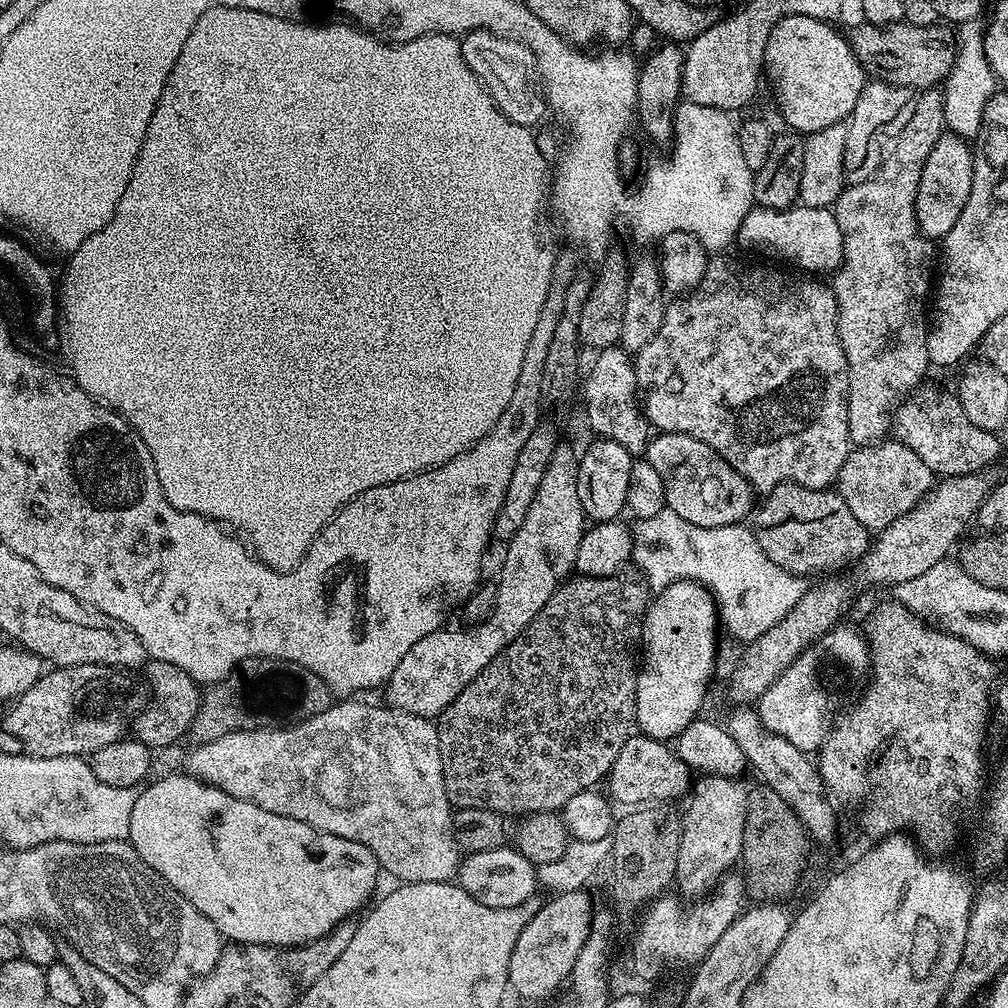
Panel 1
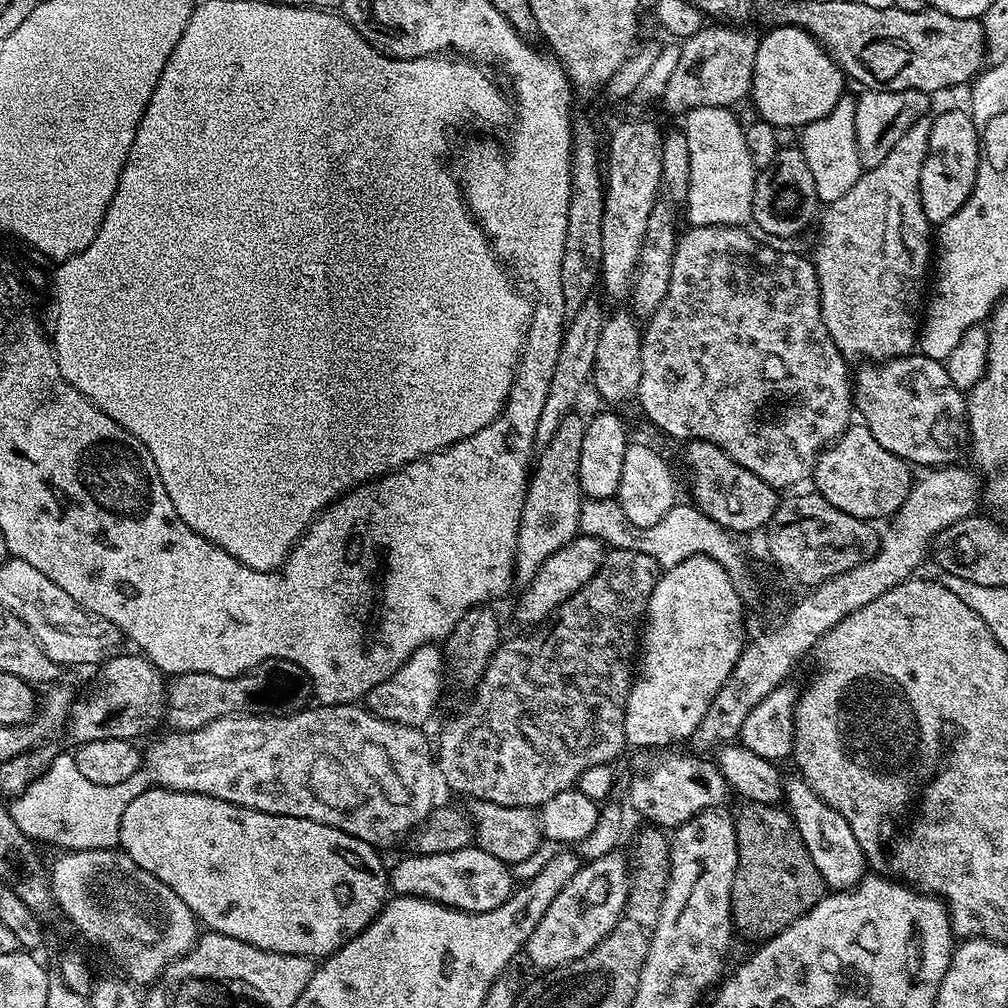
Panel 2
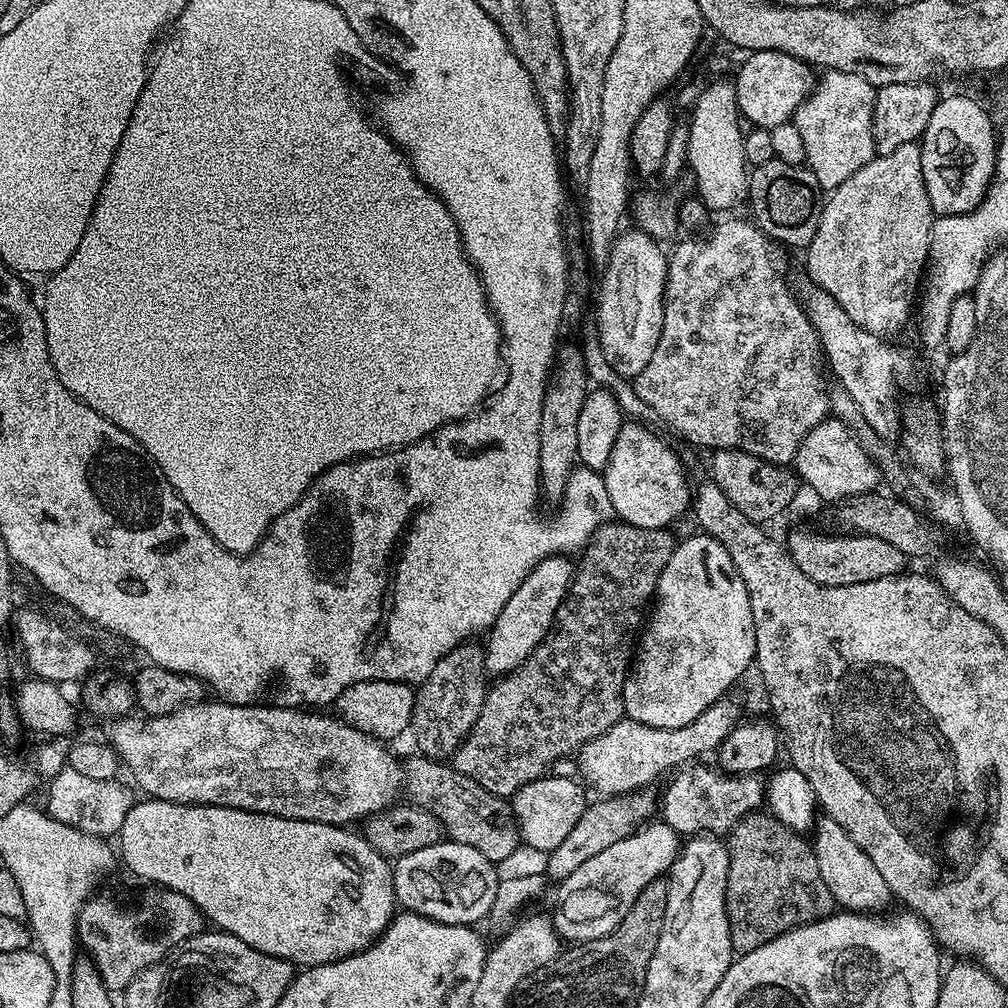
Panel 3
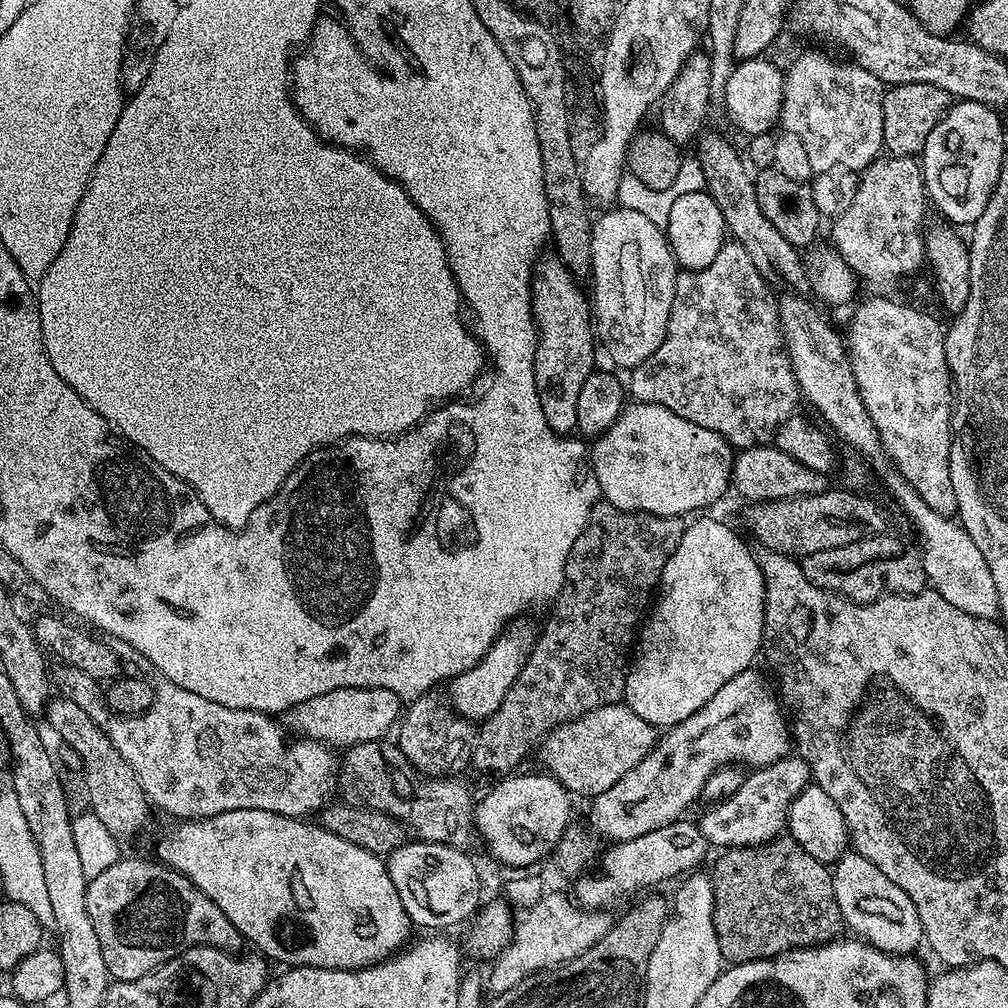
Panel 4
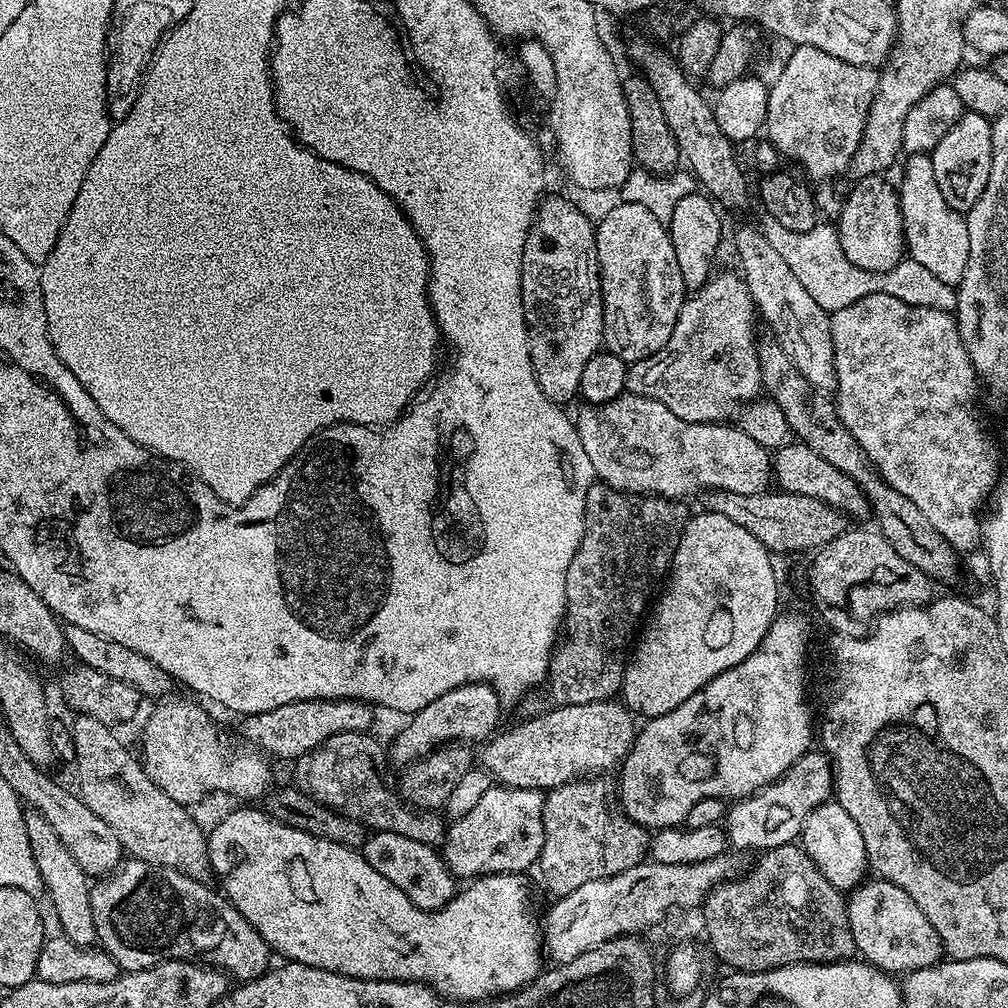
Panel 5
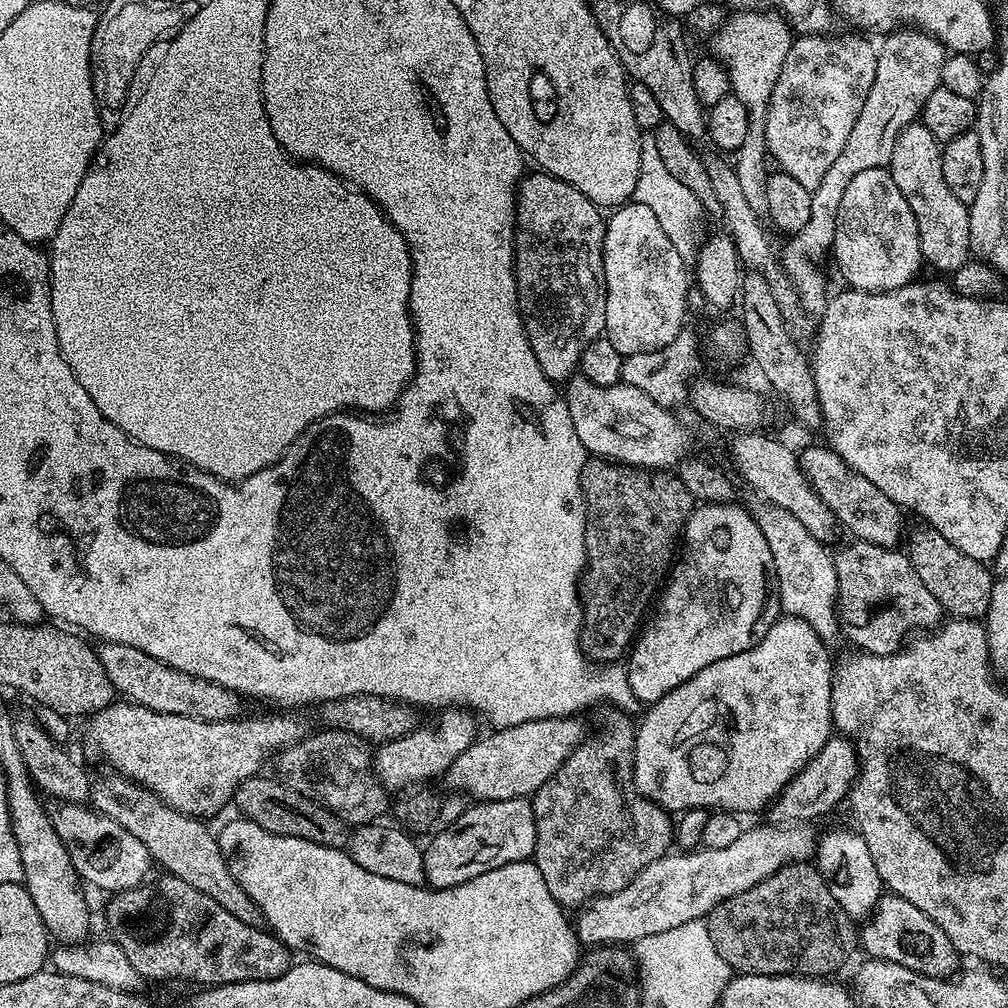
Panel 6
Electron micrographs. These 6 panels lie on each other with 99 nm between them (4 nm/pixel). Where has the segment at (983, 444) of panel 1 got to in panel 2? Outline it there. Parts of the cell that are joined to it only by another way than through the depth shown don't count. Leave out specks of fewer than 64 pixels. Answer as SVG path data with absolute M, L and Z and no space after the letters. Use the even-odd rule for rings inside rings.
M909 354L906 356L897 356L895 360L877 363L875 366L868 366L865 372L855 373L854 376L854 408L858 413L859 419L870 430L870 434L874 434L874 438L878 438L878 443L885 450L890 450L890 454L894 454L898 458L908 461L909 465L925 464L925 469L932 470L937 466L952 466L957 463L956 460L960 456L960 439L963 441L966 436L966 396L961 389L954 386L954 382L950 382L950 374L947 367L941 361L934 358L926 358L919 354Z

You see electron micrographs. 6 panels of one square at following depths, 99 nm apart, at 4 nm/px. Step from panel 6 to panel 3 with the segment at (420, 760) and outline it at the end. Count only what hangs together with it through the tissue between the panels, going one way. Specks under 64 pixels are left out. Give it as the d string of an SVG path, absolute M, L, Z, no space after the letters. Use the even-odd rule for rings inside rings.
M567 555L547 556L510 594L510 602L502 606L502 614L493 622L491 628L486 633L486 643L484 644L484 669L493 677L499 678L508 675L543 642L546 634L552 629L552 623L556 617L556 611L565 596L568 595L568 585L572 583L574 575L574 564Z

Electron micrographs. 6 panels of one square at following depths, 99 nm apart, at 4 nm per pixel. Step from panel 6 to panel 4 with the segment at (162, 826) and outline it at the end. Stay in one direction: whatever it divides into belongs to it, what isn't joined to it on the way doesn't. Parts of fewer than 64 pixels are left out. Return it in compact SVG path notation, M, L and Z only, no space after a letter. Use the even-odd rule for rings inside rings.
M63 698L53 699L49 703L47 716L49 726L61 736L59 739L69 744L80 756L82 769L84 768L84 788L92 803L89 804L90 810L96 815L98 822L102 822L102 826L106 826L106 830L110 830L110 834L121 842L127 842L131 836L138 835L148 824L150 801L144 795L142 786L138 786L134 770L130 770L126 758L122 758L122 754L114 750L104 729L96 725L94 718L90 718L90 714L82 710L82 706Z

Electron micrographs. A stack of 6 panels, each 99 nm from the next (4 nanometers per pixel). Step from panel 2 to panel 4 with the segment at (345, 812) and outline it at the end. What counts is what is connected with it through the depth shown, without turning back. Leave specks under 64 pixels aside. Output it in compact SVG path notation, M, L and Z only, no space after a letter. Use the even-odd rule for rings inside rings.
M65 663L59 667L53 667L50 672L55 691L57 688L63 699L82 706L82 710L94 718L110 738L114 750L118 750L130 770L134 770L144 795L155 807L157 804L162 811L177 816L177 821L208 820L230 810L270 810L274 814L304 818L309 815L307 812L319 813L321 808L333 803L336 784L338 788L337 753L318 740L289 738L281 721L269 713L222 706L210 702L210 698L202 698L202 694L194 694L194 690L178 692L174 682L161 679L160 685L155 685L152 705L141 716L117 716L109 708L101 685L90 678L90 674ZM176 696L185 712L168 712L168 708L175 706Z

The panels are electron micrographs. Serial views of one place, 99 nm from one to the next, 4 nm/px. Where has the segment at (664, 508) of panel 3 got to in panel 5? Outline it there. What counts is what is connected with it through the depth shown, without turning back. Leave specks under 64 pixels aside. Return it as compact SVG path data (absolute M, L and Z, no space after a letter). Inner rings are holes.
M625 394L605 404L588 404L580 413L575 413L574 423L582 450L590 458L592 471L603 483L619 492L629 494L651 494L669 498L684 498L695 488L699 490L734 490L734 494L758 494L769 491L770 481L774 476L774 460L769 449L764 448L750 434L738 426L731 428L731 423L695 424L686 422L666 410L662 402L645 396Z

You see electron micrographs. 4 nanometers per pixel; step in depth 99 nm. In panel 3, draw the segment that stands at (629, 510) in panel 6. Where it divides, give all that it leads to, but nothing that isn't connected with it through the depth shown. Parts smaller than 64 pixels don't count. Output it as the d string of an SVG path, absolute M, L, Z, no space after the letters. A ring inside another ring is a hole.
M616 522L588 539L579 553L580 564L578 560L572 583L568 585L568 595L558 606L552 629L522 666L499 677L496 685L493 683L487 689L485 704L472 732L450 757L453 768L466 774L466 778L474 778L474 782L490 790L490 794L511 798L522 786L545 775L555 760L571 752L579 753L584 744L622 719L625 715L624 681L634 656L634 641L641 631L646 609L655 597L662 570L666 570L666 562L670 562L674 547L670 533L668 528L639 528Z

